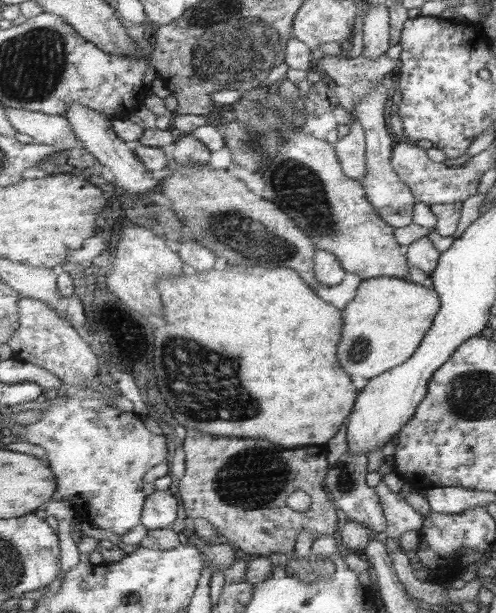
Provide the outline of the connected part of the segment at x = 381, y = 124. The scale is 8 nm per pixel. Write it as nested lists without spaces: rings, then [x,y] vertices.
[[[383,86],[373,89],[369,95],[355,97],[355,110],[357,118],[363,124],[366,130],[366,158],[367,158],[367,176],[361,184],[364,185],[369,202],[378,210],[379,215],[387,224],[397,228],[409,226],[414,222],[414,208],[417,204],[416,196],[412,188],[399,177],[391,164],[393,148],[397,139],[391,134],[390,127],[387,124],[387,100],[390,100],[389,93],[392,89]]]

